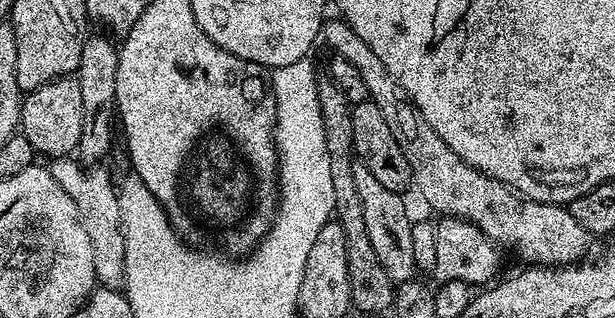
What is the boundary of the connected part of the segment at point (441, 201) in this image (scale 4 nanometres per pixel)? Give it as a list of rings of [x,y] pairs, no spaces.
[[[342,17],[328,18],[324,22],[321,32],[322,42],[327,42],[334,54],[345,57],[365,77],[367,94],[370,102],[381,109],[385,116],[385,122],[393,132],[397,145],[401,145],[401,153],[405,153],[405,161],[409,161],[411,178],[414,190],[419,190],[419,195],[443,217],[464,219],[481,229],[496,244],[504,248],[512,247],[527,265],[541,267],[565,267],[569,263],[580,262],[583,255],[590,249],[593,243],[586,229],[573,217],[573,213],[558,203],[538,203],[532,199],[525,199],[518,191],[511,190],[501,181],[493,177],[481,174],[473,169],[421,117],[421,113],[415,108],[415,103],[401,89],[401,85],[385,69],[385,64],[379,60],[377,53],[353,33],[353,29]]]

